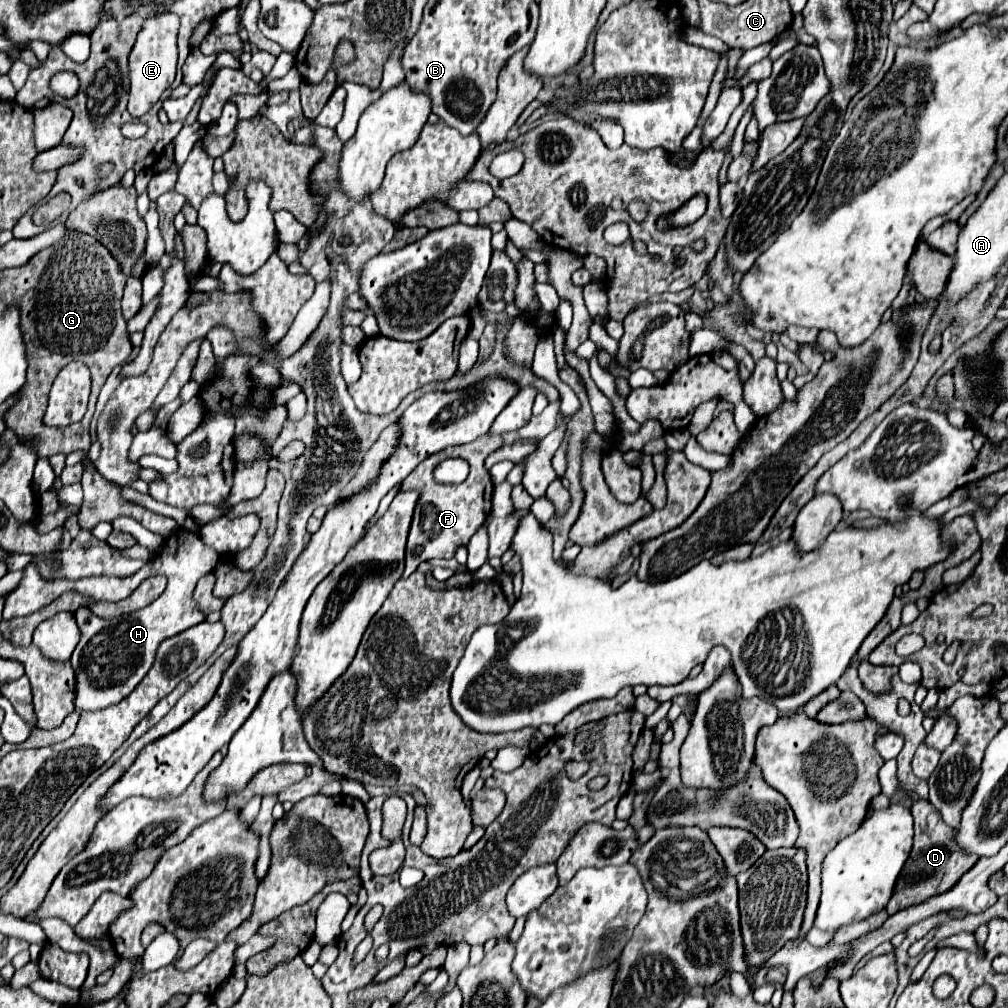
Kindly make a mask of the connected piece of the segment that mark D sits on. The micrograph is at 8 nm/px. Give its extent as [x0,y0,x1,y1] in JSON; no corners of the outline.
[885,798,977,914]

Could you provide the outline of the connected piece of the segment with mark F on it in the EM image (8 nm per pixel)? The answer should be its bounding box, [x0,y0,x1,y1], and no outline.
[401,434,503,574]

